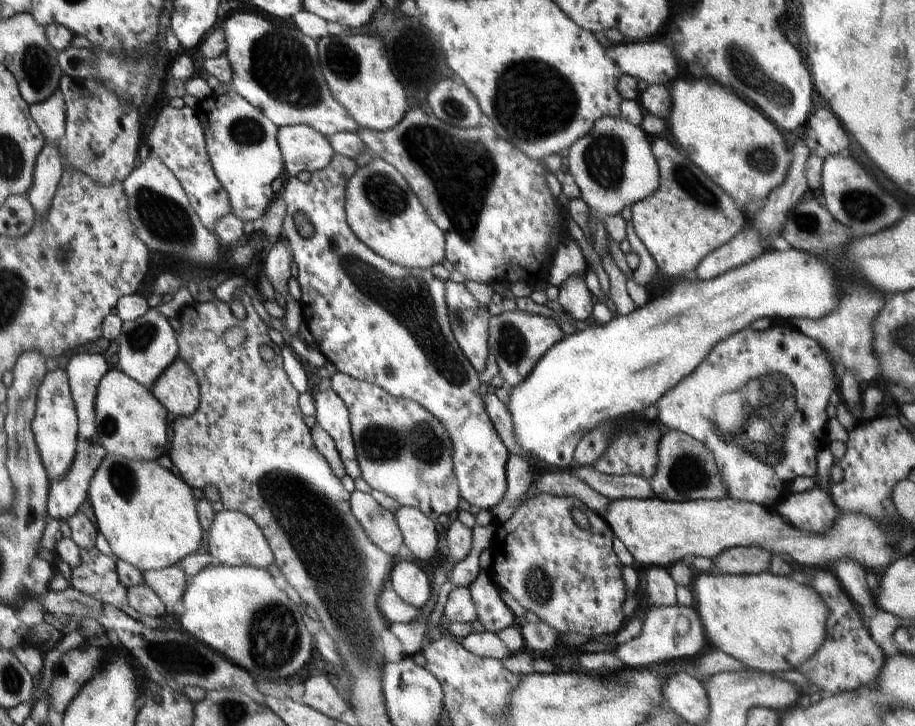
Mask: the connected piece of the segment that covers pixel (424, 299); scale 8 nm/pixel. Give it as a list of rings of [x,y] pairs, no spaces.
[[[335,154],[330,164],[320,171],[311,174],[311,179],[307,183],[301,182],[297,177],[290,177],[288,184],[282,188],[280,196],[284,199],[287,206],[285,218],[283,220],[282,234],[285,240],[290,245],[293,260],[298,266],[298,282],[301,288],[301,297],[299,304],[301,306],[300,320],[303,320],[308,326],[314,342],[317,344],[318,350],[329,360],[333,366],[341,373],[346,373],[348,376],[361,381],[367,381],[373,385],[383,388],[387,393],[393,397],[401,397],[411,399],[421,407],[428,409],[430,413],[436,417],[446,431],[450,435],[453,444],[453,470],[459,484],[459,493],[462,498],[478,506],[481,509],[491,509],[495,504],[504,502],[506,492],[506,477],[505,466],[510,456],[508,450],[505,449],[504,443],[500,440],[492,421],[489,419],[485,402],[480,397],[478,388],[479,373],[474,370],[470,361],[464,356],[460,345],[456,342],[449,318],[447,317],[447,302],[445,300],[445,281],[436,278],[432,274],[431,269],[405,269],[404,266],[397,265],[395,262],[386,261],[380,254],[376,254],[370,250],[353,232],[350,225],[347,223],[345,213],[345,186],[348,179],[356,172],[358,168],[354,159]]]

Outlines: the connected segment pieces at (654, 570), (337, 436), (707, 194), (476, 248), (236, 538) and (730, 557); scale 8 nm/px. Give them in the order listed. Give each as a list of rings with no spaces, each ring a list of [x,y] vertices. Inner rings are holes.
[[[653,566],[644,578],[646,600],[650,607],[673,607],[677,604],[677,584],[667,568]]]
[[[332,389],[320,391],[313,399],[316,423],[334,439],[346,474],[353,479],[360,478],[361,470],[356,458],[347,406]]]
[[[655,137],[651,141],[652,154],[659,168],[659,187],[652,196],[631,206],[632,226],[638,238],[648,249],[657,264],[657,270],[670,281],[678,281],[694,273],[699,262],[719,246],[725,245],[746,224],[742,209],[720,188],[699,166],[681,150],[670,144],[666,138]]]
[[[415,108],[409,111],[396,126],[386,131],[371,131],[370,129],[360,128],[357,133],[374,157],[378,156],[380,159],[389,162],[406,179],[413,193],[418,197],[420,204],[424,207],[426,214],[444,233],[445,258],[448,259],[448,262],[450,262],[460,274],[463,274],[468,280],[489,285],[493,282],[512,285],[514,282],[522,281],[534,287],[546,280],[548,276],[547,272],[553,263],[552,256],[555,254],[556,246],[558,246],[566,236],[566,228],[563,227],[563,222],[558,218],[558,202],[549,189],[545,177],[546,166],[543,165],[543,163],[528,158],[521,150],[512,146],[507,140],[500,138],[492,128],[480,125],[471,129],[461,129],[442,122],[438,117],[427,114],[421,108]],[[552,236],[554,236],[554,240],[556,240],[556,242],[554,242],[556,248],[554,249],[550,241]]]
[[[224,509],[216,513],[216,518],[212,521],[210,530],[207,530],[205,536],[208,539],[209,553],[215,556],[222,565],[231,567],[250,565],[257,569],[266,569],[270,564],[275,563],[273,552],[260,527],[243,512]]]
[[[736,547],[712,557],[716,573],[749,575],[769,570],[771,554],[760,547]]]

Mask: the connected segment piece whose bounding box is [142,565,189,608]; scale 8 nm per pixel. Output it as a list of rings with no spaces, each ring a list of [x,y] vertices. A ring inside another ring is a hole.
[[[178,565],[144,571],[142,576],[144,584],[158,594],[166,608],[183,597],[189,581],[187,574]]]

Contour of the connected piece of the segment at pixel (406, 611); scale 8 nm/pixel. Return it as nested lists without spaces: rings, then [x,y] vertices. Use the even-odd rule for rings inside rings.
[[[388,585],[382,588],[377,605],[388,624],[413,623],[421,615],[420,609],[400,599]]]

